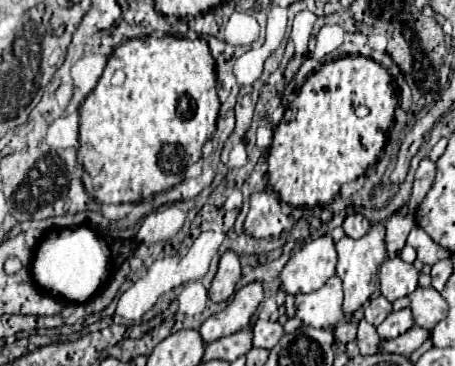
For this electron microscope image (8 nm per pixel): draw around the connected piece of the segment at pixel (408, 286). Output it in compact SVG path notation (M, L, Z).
M391 257L379 269L381 295L391 303L399 297L407 297L417 289L417 277L419 271L413 265L401 261L399 257Z

